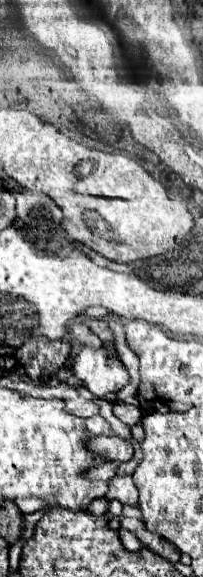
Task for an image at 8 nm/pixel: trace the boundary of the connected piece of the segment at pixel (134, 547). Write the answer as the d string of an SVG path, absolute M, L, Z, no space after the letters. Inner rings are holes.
M120 529L118 533L120 533L120 541L122 541L122 545L124 545L128 551L138 551L138 549L142 547L140 541L134 537L134 533L130 533L130 531L126 531L126 529Z

